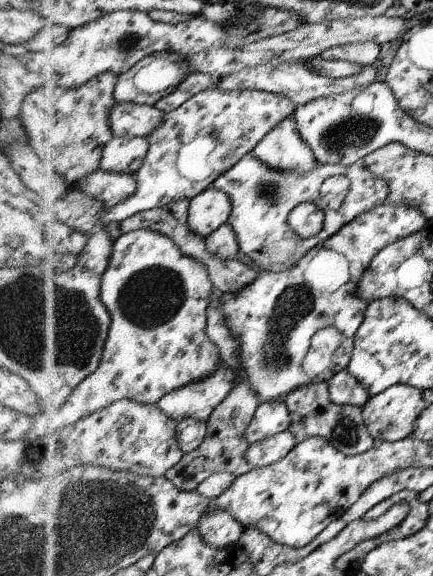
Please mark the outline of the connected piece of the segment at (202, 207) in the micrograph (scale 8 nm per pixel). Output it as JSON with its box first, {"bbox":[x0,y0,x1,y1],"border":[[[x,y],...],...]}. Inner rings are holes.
{"bbox":[190,185,234,239],"border":[[[211,185],[205,192],[192,199],[190,225],[206,239],[223,224],[230,221],[234,210],[232,197]]]}

